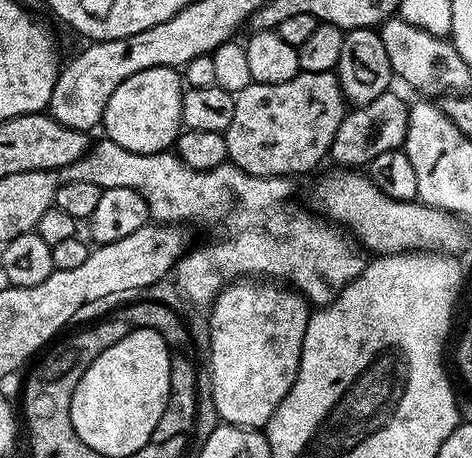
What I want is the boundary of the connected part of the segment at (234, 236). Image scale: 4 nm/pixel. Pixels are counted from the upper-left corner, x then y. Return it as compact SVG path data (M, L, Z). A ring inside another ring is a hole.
M100 138L97 144L95 141L81 160L67 168L66 176L70 180L94 182L101 190L134 190L142 194L149 217L162 224L175 225L180 222L176 220L214 220L220 216L228 216L228 240L216 240L205 248L185 251L176 263L176 284L180 287L181 294L192 304L211 305L225 288L241 278L271 278L276 282L287 282L309 305L333 304L342 290L346 290L346 286L350 286L350 282L354 282L354 278L362 274L366 263L365 253L357 247L347 231L341 230L327 218L321 218L311 211L308 213L292 201L293 181L286 176L246 174L230 162L219 164L210 170L198 170L186 166L186 162L182 162L175 151L142 154L126 150L107 138Z

